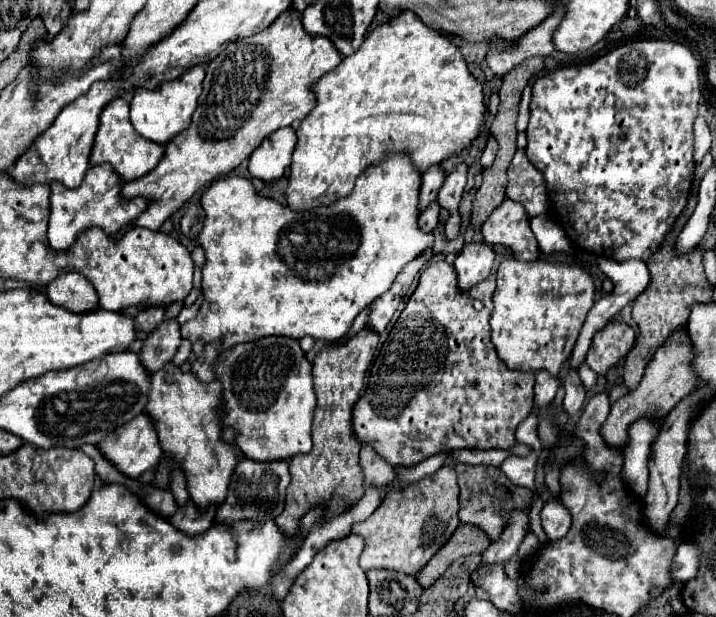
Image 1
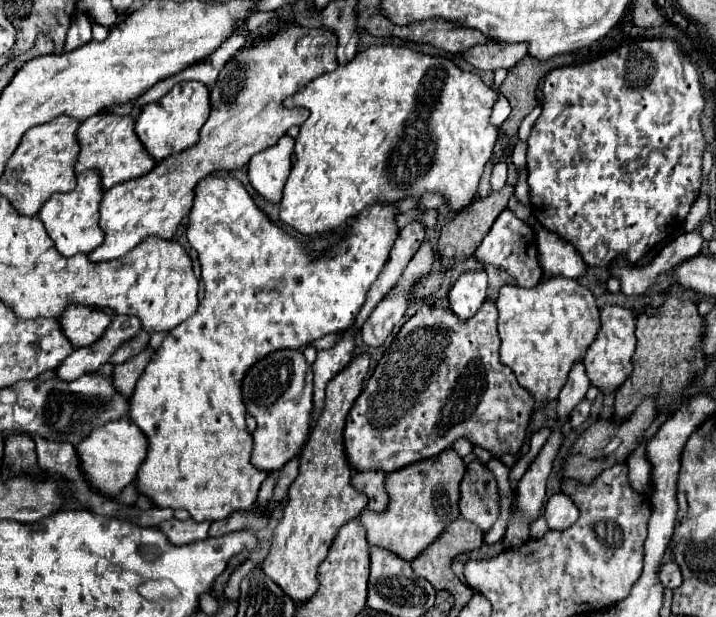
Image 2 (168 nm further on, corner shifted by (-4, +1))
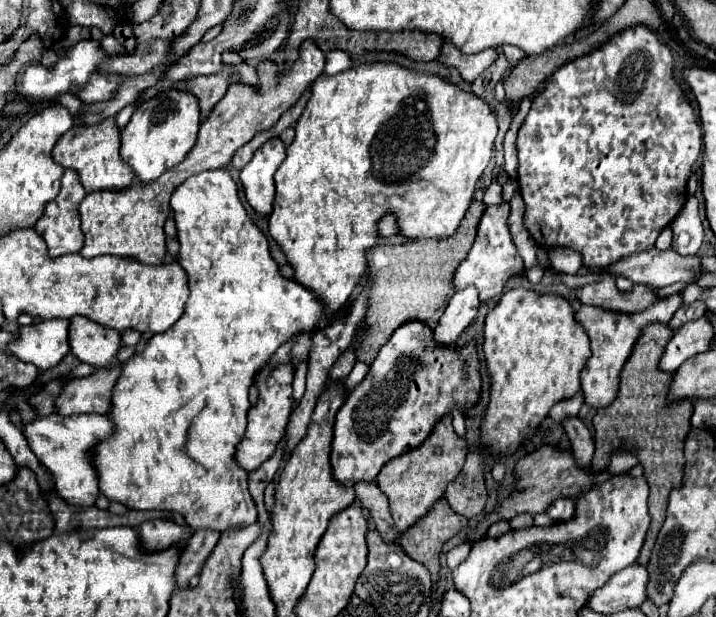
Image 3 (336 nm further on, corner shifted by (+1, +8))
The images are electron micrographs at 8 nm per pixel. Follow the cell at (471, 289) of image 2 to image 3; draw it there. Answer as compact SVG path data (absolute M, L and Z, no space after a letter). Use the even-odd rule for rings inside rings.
M469 286L461 292L455 292L449 298L449 304L433 332L435 344L437 346L455 346L457 340L461 338L463 330L477 316L477 308L479 308L479 298L477 298L477 290L473 290L473 286Z

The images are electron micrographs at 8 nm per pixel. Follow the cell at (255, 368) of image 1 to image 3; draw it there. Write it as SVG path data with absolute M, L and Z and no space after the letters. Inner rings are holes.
M281 364L277 368L265 366L255 376L255 384L259 388L259 400L261 402L257 402L255 406L249 408L247 430L245 430L243 440L239 442L239 446L235 450L237 464L241 464L241 468L245 468L247 472L257 470L265 460L269 460L271 454L275 452L279 440L285 434L285 428L289 424L289 412L293 408L293 398L291 398L293 388L291 388L291 382L293 382L293 366L291 364Z

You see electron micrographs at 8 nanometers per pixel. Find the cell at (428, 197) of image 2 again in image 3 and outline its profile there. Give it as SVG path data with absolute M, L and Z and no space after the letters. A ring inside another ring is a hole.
M385 216L379 222L379 234L381 234L381 238L389 238L389 236L397 234L397 222L393 216Z

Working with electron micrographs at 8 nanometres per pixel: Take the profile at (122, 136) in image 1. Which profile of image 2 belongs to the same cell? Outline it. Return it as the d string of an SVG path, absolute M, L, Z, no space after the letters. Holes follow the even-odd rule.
M106 111L88 117L86 121L82 121L78 129L78 139L80 139L80 155L76 161L76 173L86 169L98 169L104 181L104 189L142 177L156 165L154 157L146 153L144 145L134 133L134 119L130 115L116 115L112 111Z

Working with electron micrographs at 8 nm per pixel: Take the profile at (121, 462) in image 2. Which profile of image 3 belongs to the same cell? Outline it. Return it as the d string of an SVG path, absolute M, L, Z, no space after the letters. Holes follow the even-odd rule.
M81 414L81 416L37 416L23 422L23 436L29 442L33 454L41 464L51 472L55 480L55 492L71 506L93 506L99 490L97 476L91 464L91 450L95 442L111 434L111 424L107 416L99 414Z

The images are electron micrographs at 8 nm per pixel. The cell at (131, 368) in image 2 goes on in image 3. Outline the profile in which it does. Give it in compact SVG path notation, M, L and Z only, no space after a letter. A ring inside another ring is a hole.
M121 366L115 368L99 368L93 374L85 376L85 378L75 378L69 380L61 394L55 400L55 412L61 416L71 416L71 414L107 414L111 408L111 394L113 394L113 386L117 382L117 374L119 374Z

